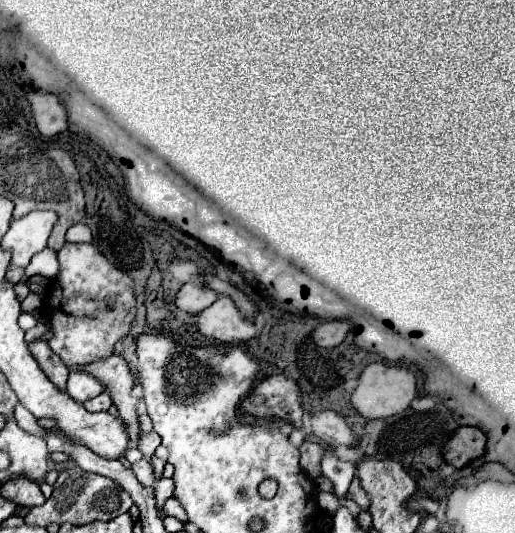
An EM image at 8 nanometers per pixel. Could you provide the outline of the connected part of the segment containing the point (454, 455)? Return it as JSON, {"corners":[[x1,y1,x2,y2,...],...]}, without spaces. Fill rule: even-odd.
{"corners":[[459,427,459,431,455,431,445,447,445,459,455,467,465,467,485,455,485,443,487,439,481,429]]}

